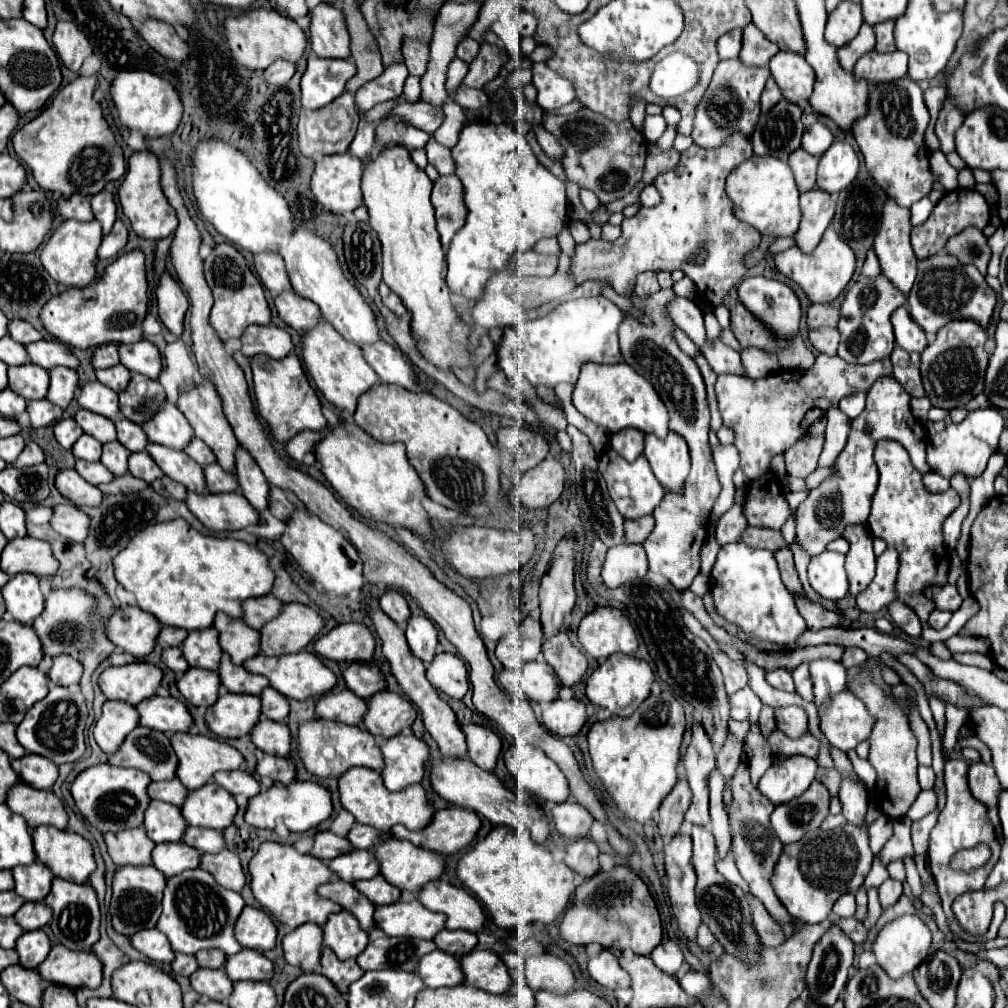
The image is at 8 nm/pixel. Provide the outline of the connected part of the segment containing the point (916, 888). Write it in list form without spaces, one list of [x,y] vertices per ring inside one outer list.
[[[909,857],[903,859],[903,861],[905,861],[905,867],[907,867],[907,883],[911,887],[911,893],[913,893],[913,897],[921,897],[923,887],[921,887],[921,877],[919,877],[919,873],[915,869],[915,863]]]

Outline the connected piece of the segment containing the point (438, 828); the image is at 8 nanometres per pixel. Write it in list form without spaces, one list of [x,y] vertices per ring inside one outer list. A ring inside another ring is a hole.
[[[447,807],[433,815],[433,821],[423,831],[409,831],[407,827],[395,825],[391,829],[393,837],[407,839],[423,849],[431,849],[443,855],[457,853],[465,849],[477,835],[481,827],[479,815],[469,809]]]

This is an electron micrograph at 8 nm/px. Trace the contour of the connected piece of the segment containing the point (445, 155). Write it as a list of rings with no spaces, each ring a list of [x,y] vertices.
[[[429,137],[429,141],[427,141],[425,149],[427,149],[429,163],[431,163],[431,165],[435,165],[439,173],[443,173],[443,175],[447,175],[447,173],[449,173],[449,175],[451,175],[451,173],[455,173],[453,159],[451,159],[451,151],[449,151],[447,147],[439,145],[433,137]]]

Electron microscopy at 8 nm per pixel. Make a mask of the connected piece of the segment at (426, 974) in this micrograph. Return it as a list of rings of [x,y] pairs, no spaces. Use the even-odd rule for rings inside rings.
[[[435,949],[429,955],[421,957],[421,963],[417,967],[417,975],[431,989],[455,987],[465,981],[465,975],[461,971],[459,961],[441,949]]]

